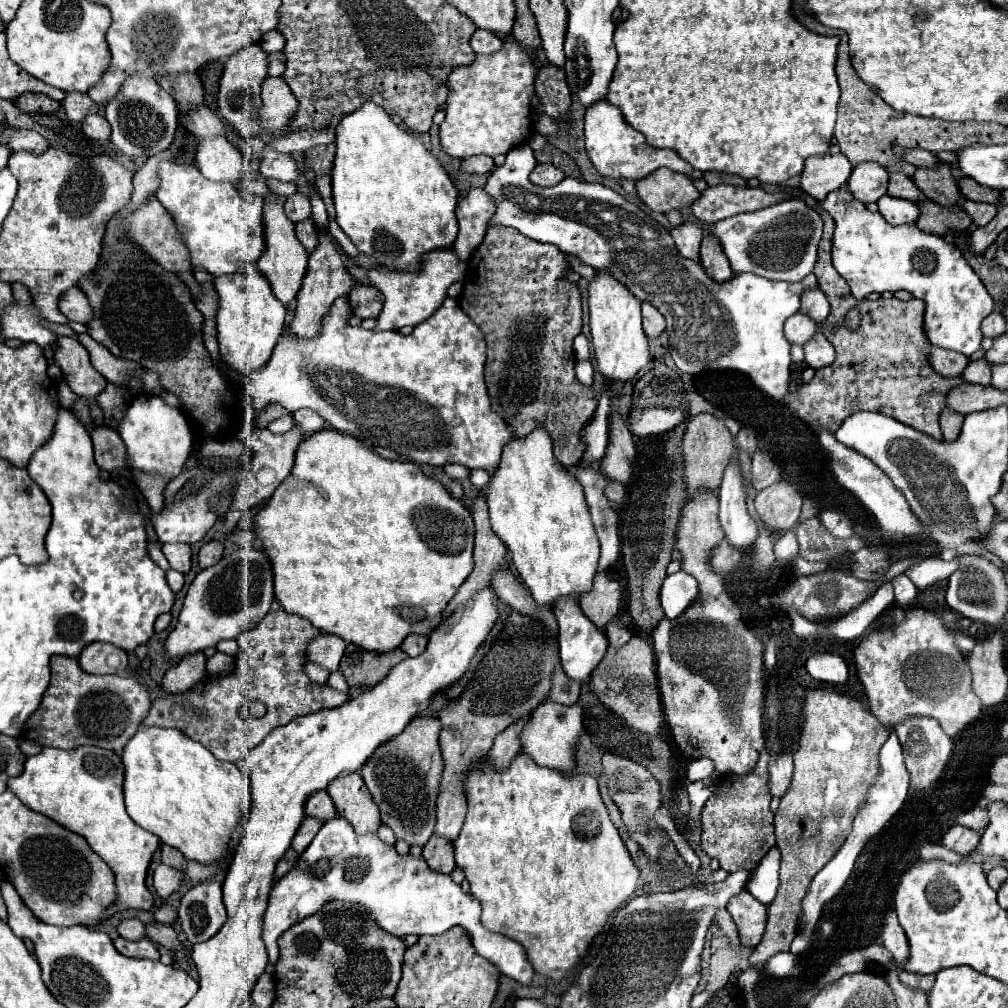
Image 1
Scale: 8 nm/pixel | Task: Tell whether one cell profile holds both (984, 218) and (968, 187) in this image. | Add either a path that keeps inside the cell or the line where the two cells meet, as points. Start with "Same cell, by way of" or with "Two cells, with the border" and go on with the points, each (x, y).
Two cells, with the border (964, 199), (970, 201), (991, 203), (998, 206)

